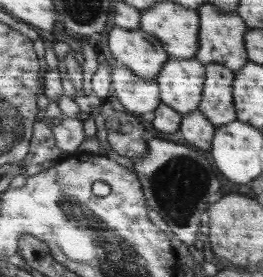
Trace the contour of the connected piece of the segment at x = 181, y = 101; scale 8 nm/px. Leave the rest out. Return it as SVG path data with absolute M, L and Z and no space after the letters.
M196 57L169 58L154 80L160 84L162 102L184 116L200 108L205 76L205 65Z

